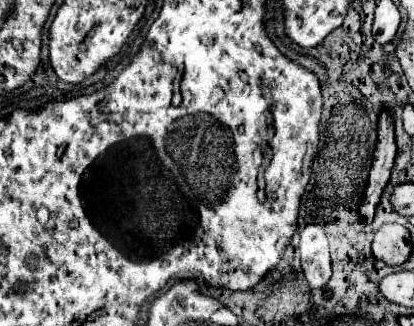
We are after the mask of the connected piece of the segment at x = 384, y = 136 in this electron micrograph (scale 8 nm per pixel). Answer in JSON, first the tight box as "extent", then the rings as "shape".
{"extent":[359,110,397,222],"shape":[[[383,110],[379,114],[379,140],[373,152],[365,196],[359,204],[359,216],[363,218],[363,222],[371,222],[375,216],[375,208],[379,204],[381,192],[389,182],[395,154],[397,154],[397,148],[395,148],[395,134],[393,134],[393,116],[391,112]]]}

